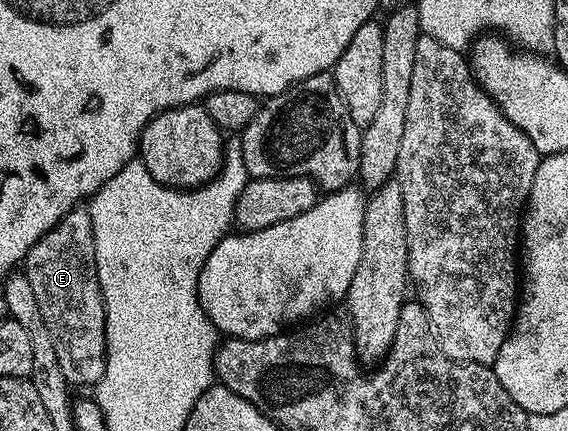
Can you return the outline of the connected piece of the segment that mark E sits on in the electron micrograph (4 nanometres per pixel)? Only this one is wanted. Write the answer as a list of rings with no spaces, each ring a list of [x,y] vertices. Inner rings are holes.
[[[76,208],[69,211],[53,229],[45,232],[45,236],[41,236],[27,254],[25,273],[29,284],[33,284],[33,296],[37,296],[37,308],[41,308],[42,329],[47,330],[49,336],[53,336],[53,348],[60,372],[72,387],[94,387],[101,380],[101,376],[105,376],[107,309],[103,303],[103,293],[97,276],[95,237],[90,209]]]

